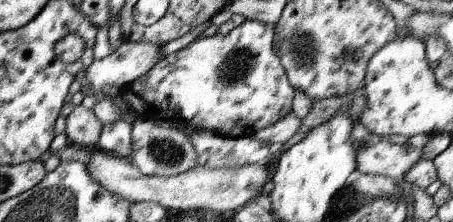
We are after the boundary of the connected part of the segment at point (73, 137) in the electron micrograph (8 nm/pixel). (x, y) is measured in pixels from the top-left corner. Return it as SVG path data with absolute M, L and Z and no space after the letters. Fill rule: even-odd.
M76 106L66 118L66 138L68 144L72 146L76 144L86 150L96 150L100 130L102 124L98 122L98 118L92 114L90 108Z

